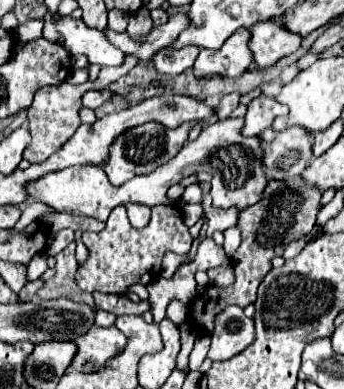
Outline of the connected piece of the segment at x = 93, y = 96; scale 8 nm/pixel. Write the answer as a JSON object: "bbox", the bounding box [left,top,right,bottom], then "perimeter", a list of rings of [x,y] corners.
{"bbox":[82,90,114,110],"perimeter":[[[88,90],[88,92],[82,94],[82,104],[84,104],[86,108],[96,110],[96,108],[102,106],[104,102],[108,102],[112,96],[114,96],[114,94],[112,94],[110,90]]]}

